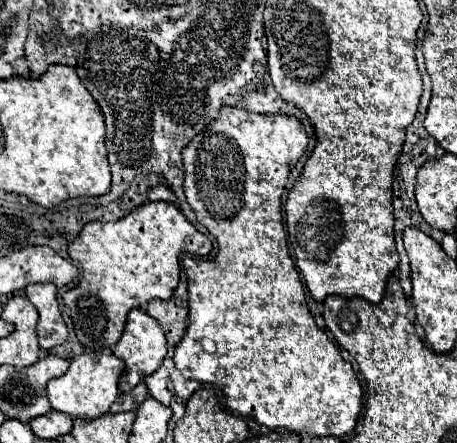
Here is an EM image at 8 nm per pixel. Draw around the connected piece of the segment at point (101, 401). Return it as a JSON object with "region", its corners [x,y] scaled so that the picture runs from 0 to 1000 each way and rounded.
{"region":[[[225,795],[173,799],[155,813],[155,826],[138,849],[129,849],[103,867],[103,898],[116,916],[116,926],[151,935],[160,948],[164,944],[182,944],[182,948],[217,944],[221,935],[239,930],[239,916],[260,894],[256,862],[260,862],[269,831],[274,831],[274,822],[247,799],[239,799],[239,804]]]}

